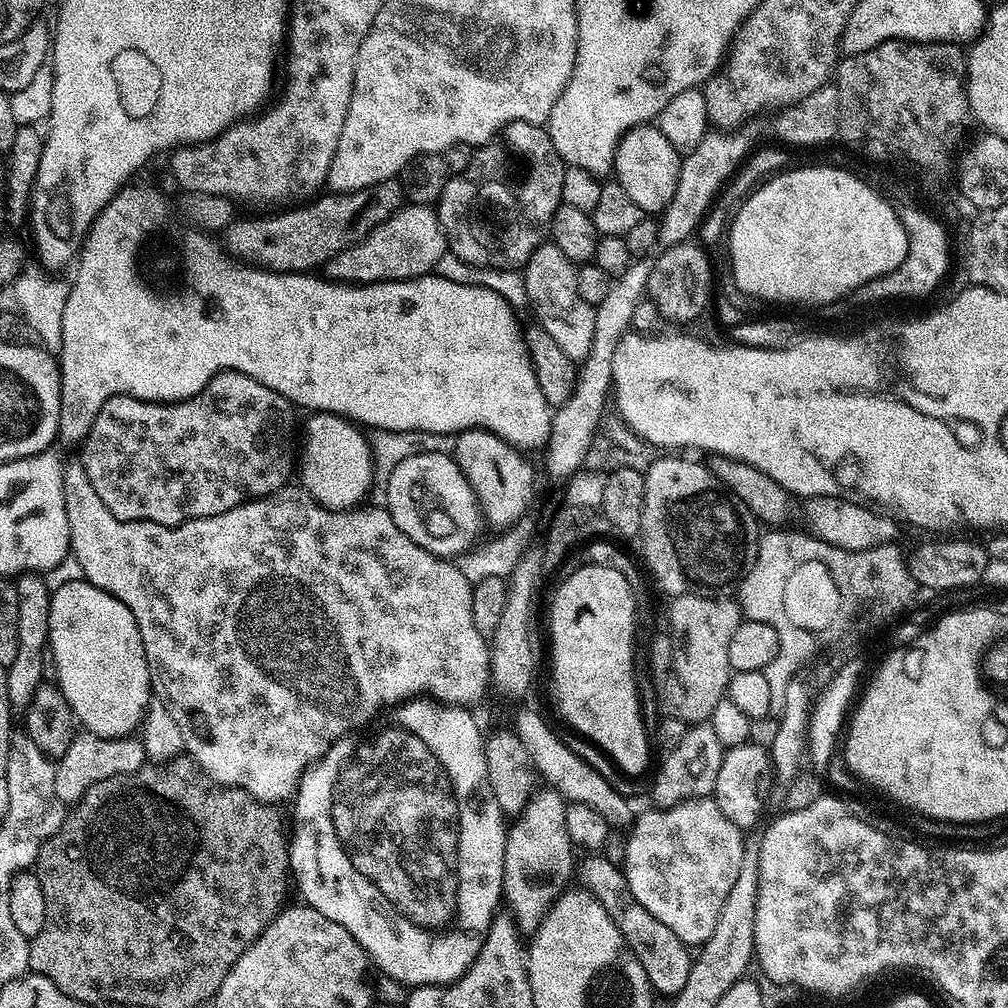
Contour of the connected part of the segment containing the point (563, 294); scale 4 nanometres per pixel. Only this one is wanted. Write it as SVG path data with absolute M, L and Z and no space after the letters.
M542 242L523 267L522 275L537 325L550 334L567 357L577 362L583 360L593 341L595 307L581 298L577 265L566 258L556 244Z

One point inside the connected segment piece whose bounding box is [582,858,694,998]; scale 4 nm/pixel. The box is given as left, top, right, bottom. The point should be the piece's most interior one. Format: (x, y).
(665, 958)

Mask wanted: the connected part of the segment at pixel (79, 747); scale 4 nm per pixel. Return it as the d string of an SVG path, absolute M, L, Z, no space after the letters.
M77 734L70 742L70 750L66 750L66 754L55 761L54 794L58 794L65 806L77 804L86 794L86 790L90 790L90 786L106 778L137 772L145 763L144 741L135 735L102 738L91 734Z

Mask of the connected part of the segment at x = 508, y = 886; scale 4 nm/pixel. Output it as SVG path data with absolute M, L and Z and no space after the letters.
M553 790L540 791L533 791L532 797L528 799L528 805L513 819L516 820L513 824L511 821L504 838L504 890L502 900L506 905L507 911L511 912L512 916L515 917L517 928L524 934L531 934L536 931L538 925L544 921L544 916L548 913L548 909L552 907L553 900L569 887L570 881L568 879L572 876L572 852L574 853L574 845L570 842L570 834L566 834L566 801L559 793Z

